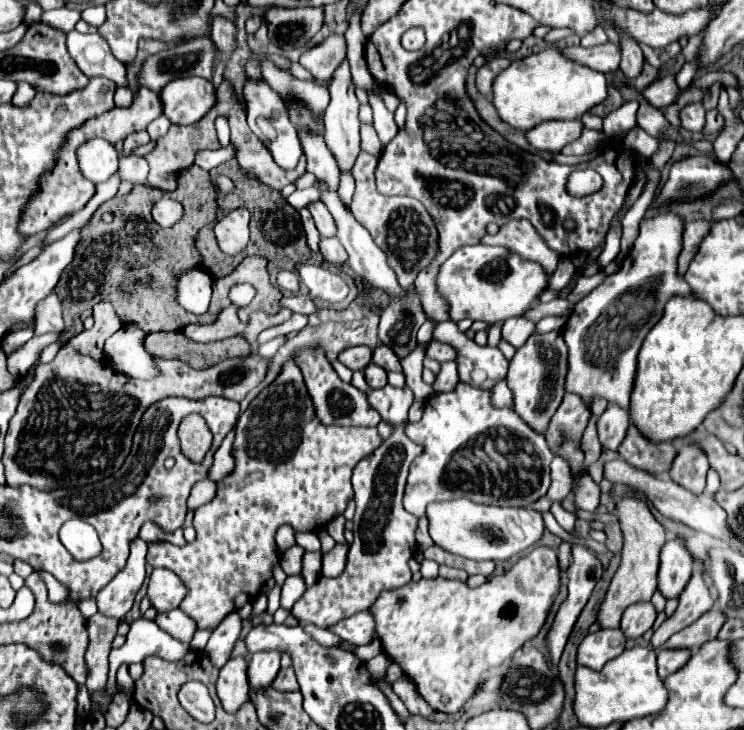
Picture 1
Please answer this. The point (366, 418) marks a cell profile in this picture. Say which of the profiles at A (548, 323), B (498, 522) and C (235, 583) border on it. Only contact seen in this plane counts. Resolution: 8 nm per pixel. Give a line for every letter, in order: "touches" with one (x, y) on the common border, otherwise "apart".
A: apart
B: apart
C: touches (314, 404)

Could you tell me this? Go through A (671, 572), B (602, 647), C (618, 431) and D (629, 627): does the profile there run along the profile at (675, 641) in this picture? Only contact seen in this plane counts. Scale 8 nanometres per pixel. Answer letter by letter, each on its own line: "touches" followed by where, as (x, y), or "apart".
A: apart
B: apart
C: apart
D: apart

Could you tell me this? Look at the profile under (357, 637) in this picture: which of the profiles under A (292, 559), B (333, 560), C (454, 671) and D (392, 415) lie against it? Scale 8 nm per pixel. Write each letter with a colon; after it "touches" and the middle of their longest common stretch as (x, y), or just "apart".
A: apart
B: apart
C: touches (374, 621)
D: touches (348, 616)

